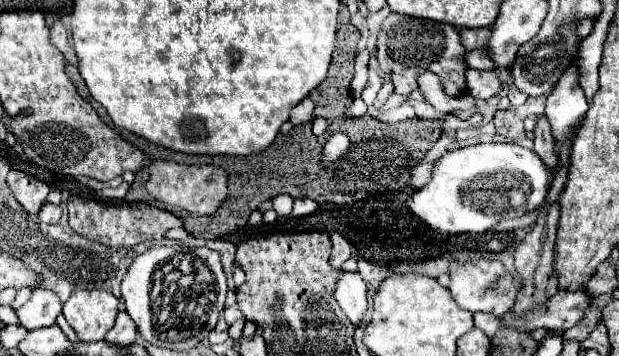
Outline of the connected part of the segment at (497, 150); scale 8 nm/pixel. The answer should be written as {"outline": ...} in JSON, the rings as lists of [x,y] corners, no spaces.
{"outline":[[[475,144],[439,156],[433,164],[431,180],[421,190],[411,194],[403,206],[433,232],[483,234],[483,230],[489,230],[491,226],[495,226],[505,218],[523,216],[535,210],[545,200],[545,188],[549,182],[551,176],[541,158],[533,150],[527,150],[519,144]]]}

